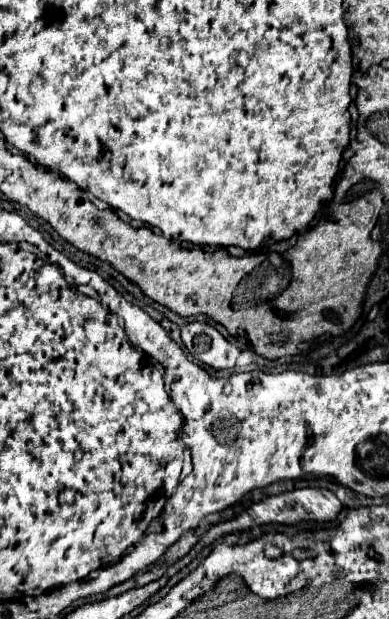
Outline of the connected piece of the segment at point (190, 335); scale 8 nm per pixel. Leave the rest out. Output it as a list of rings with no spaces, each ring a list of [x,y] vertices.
[[[188,322],[180,328],[188,352],[206,366],[234,368],[240,350],[232,346],[214,326],[206,322]]]

